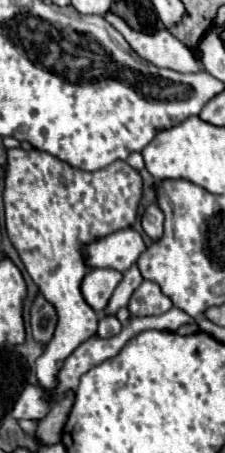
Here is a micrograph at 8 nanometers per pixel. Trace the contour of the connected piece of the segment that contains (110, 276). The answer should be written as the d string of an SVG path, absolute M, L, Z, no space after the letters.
M93 269L85 279L83 279L83 297L85 301L97 311L101 313L109 301L109 297L113 295L115 287L119 285L119 281L123 279L123 273L115 271L115 269Z

